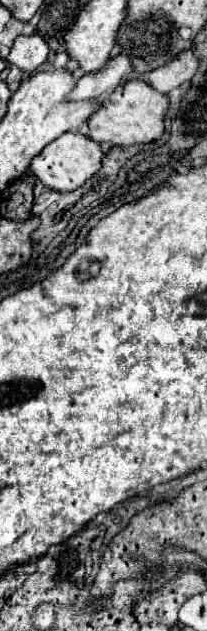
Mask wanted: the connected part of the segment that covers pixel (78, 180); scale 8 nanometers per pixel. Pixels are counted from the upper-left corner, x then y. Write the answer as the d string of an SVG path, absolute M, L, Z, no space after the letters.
M64 133L58 139L54 139L52 143L48 143L40 155L36 155L36 159L32 159L30 163L30 171L50 189L54 191L74 191L80 185L84 185L98 169L100 169L100 161L102 161L104 153L100 149L100 145L96 145L96 141L88 139L86 135L78 135L78 133Z

